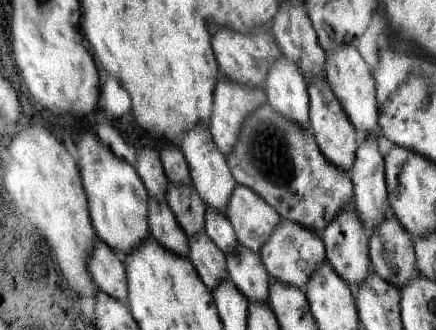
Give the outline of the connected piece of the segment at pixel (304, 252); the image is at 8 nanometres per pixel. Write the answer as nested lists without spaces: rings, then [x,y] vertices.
[[[281,220],[281,225],[263,244],[260,257],[272,280],[304,290],[310,277],[325,262],[326,253],[320,235],[299,224]]]

